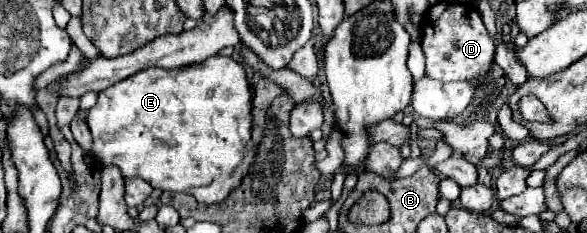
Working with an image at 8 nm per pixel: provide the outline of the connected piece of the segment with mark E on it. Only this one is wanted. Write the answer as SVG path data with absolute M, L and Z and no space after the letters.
M222 55L208 57L186 69L144 69L112 85L98 95L98 103L88 113L88 127L94 139L92 151L96 163L116 165L122 177L142 177L154 189L192 195L202 205L222 203L238 189L250 165L256 161L258 149L252 141L252 91L246 71L240 63Z

